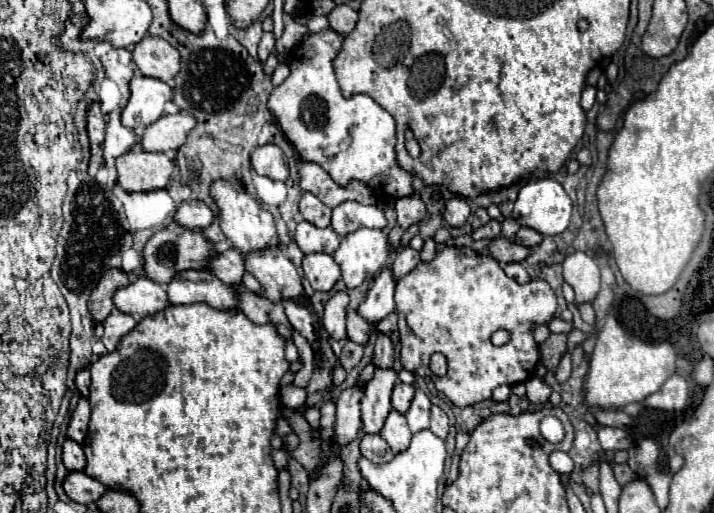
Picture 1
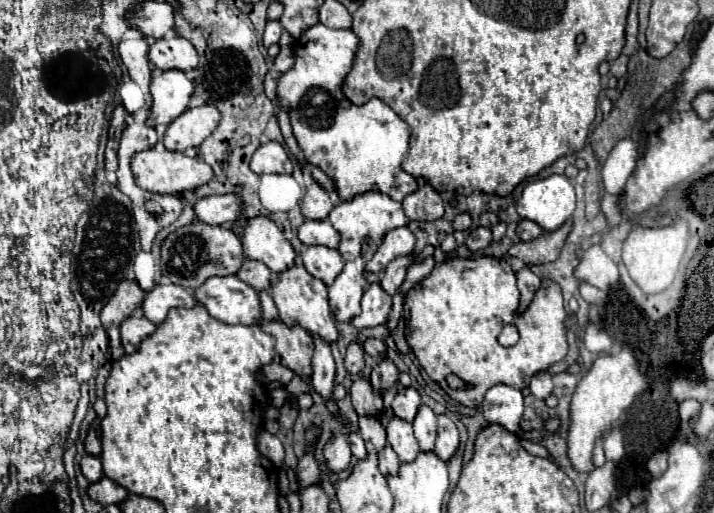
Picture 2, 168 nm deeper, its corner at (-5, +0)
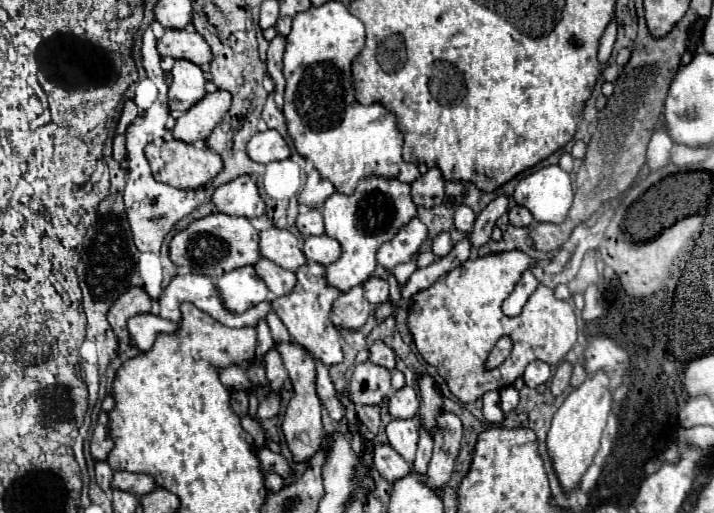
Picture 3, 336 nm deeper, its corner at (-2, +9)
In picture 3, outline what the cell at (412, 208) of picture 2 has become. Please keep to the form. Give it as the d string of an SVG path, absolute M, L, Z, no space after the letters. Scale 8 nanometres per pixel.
M429 168L429 172L425 172L411 184L411 198L417 206L437 206L443 202L443 196L443 176L437 168Z

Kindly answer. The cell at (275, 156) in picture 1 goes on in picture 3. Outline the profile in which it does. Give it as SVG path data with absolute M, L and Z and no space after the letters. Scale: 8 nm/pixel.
M267 130L267 132L257 132L249 140L247 154L255 162L269 164L273 160L289 158L289 146L287 146L287 142L283 140L283 136L277 130Z

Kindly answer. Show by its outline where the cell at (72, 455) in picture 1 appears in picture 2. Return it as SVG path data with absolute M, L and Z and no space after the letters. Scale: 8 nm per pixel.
M82 455L80 459L80 469L82 469L82 475L94 483L102 477L102 463L100 463L100 457L94 457L94 455Z

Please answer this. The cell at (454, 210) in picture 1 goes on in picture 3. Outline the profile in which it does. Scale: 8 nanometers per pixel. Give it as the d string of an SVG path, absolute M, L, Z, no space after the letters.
M459 206L459 208L455 210L455 228L457 228L459 232L471 234L473 222L475 222L475 212L473 212L469 206Z

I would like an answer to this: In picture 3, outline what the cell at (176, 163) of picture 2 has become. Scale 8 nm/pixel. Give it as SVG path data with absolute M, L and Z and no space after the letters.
M181 140L163 142L161 146L149 144L145 148L145 156L151 164L153 178L157 182L163 182L163 184L169 184L169 186L175 186L175 188L181 188L181 190L187 190L187 188L197 190L197 188L205 186L207 182L211 182L223 170L223 160L221 160L219 154L215 154L209 148L207 150L195 148L193 144L185 144Z

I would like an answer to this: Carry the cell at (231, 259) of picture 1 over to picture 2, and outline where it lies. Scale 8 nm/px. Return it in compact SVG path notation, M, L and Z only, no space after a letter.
M244 259L240 271L236 271L236 277L242 279L244 283L248 283L250 287L254 287L256 291L268 289L272 275L274 275L274 273L272 273L264 263L254 261L254 259Z

